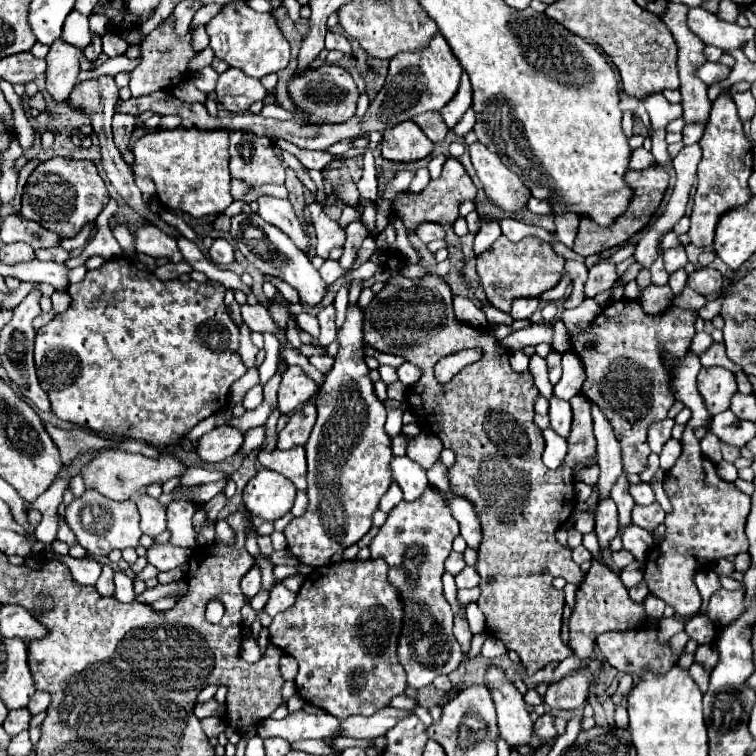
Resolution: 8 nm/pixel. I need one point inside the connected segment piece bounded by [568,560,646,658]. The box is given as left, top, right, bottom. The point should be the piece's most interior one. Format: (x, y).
(602, 604)

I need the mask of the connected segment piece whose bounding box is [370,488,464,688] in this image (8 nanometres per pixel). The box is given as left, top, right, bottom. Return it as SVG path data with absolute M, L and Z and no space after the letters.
M426 488L426 492L414 502L414 504L404 504L400 502L390 514L386 524L380 528L376 538L370 544L370 558L382 558L388 564L388 582L398 590L404 614L402 614L402 630L398 638L398 660L404 666L408 674L408 686L410 688L424 688L430 686L432 680L440 674L450 674L454 672L464 654L458 644L458 640L452 634L452 608L446 602L442 594L442 574L444 574L444 560L452 552L452 540L458 536L458 522L452 518L446 502L438 496L436 490Z

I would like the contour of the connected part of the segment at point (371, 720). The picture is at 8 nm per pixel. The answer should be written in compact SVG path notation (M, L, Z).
M386 706L374 716L348 716L340 722L340 728L334 736L324 738L326 746L332 746L332 742L338 736L350 736L350 738L378 738L384 736L390 728L394 728L402 718L414 714L414 710L398 710L392 706Z

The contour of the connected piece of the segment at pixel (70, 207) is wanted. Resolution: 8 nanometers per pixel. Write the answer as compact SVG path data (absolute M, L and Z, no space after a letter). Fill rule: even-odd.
M52 158L42 162L28 178L22 194L20 216L28 220L38 220L44 228L58 232L64 238L74 238L82 226L102 212L108 204L108 190L100 178L94 162Z

